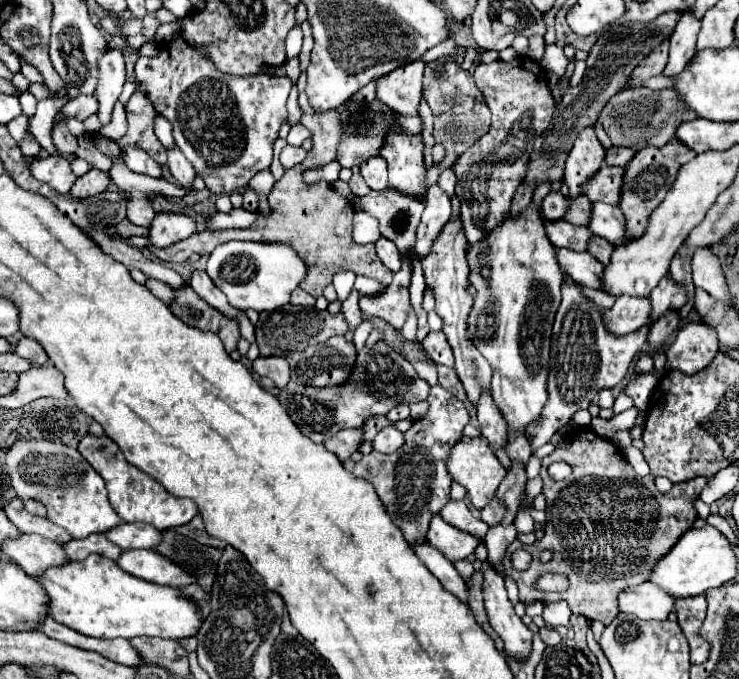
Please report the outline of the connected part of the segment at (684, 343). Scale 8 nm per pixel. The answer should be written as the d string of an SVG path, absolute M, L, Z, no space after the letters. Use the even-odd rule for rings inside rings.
M690 321L684 325L674 341L668 345L666 371L682 371L694 375L702 371L718 353L718 337L714 329L702 325L700 321Z

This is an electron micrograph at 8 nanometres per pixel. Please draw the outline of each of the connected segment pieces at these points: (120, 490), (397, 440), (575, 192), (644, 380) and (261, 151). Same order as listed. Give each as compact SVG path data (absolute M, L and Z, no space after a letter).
M86 435L80 445L78 451L82 453L82 457L102 475L102 479L106 481L106 489L108 489L108 497L110 503L114 507L114 511L122 517L122 521L126 523L134 523L134 521L144 521L150 523L158 529L172 529L172 527L180 527L186 525L194 519L194 515L198 513L194 501L190 499L174 499L170 493L166 493L166 489L162 489L162 485L158 481L154 481L150 475L142 473L138 467L128 465L128 461L124 459L122 451L116 447L116 443L112 439L104 437L94 437L94 435Z
M396 427L382 429L374 439L374 449L380 453L394 453L404 445L404 433L400 433Z
M586 127L578 135L574 149L570 151L566 161L564 183L570 191L570 197L580 197L584 193L582 187L590 181L590 177L594 177L594 173L598 173L598 169L604 163L604 157L606 149L598 141L594 127Z
M652 369L650 373L644 373L644 375L634 375L626 383L626 387L622 389L622 393L626 393L628 397L632 397L636 409L646 411L648 409L648 403L650 403L650 395L652 395L652 391L658 385L658 377L660 375L658 375L656 369Z
M182 37L164 43L156 57L140 57L136 67L138 87L150 97L154 109L174 125L174 141L186 159L194 165L196 175L204 179L212 193L230 193L244 189L248 181L272 163L272 145L278 139L280 125L288 119L286 99L292 89L290 77L250 75L234 77L218 71L202 47L192 47Z

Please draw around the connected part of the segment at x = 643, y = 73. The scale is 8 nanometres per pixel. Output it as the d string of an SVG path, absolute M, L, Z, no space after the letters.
M664 39L662 45L634 69L630 89L640 87L642 81L646 81L646 79L650 79L654 75L660 75L664 71L664 67L666 67L666 61L668 61L668 39Z

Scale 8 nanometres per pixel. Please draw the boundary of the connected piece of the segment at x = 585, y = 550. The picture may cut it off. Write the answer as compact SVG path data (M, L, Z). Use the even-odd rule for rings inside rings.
M592 429L578 431L568 445L568 449L554 449L554 453L542 459L540 477L544 479L542 493L546 495L548 507L544 537L532 547L524 547L532 555L530 567L526 571L512 569L510 553L522 547L514 541L506 549L502 571L516 581L522 603L566 601L572 613L610 625L610 621L620 613L618 595L628 587L628 583L640 585L642 581L648 581L654 561L664 557L670 551L670 545L674 545L674 541L692 527L698 517L692 505L708 479L696 477L686 483L673 484L668 493L660 493L652 475L636 475L622 453ZM554 461L566 461L572 465L572 475L564 481L554 481L548 475L548 467ZM544 549L554 551L554 559L550 563L538 561L540 551ZM542 571L558 571L566 575L570 581L568 591L542 593L534 589L534 581Z

